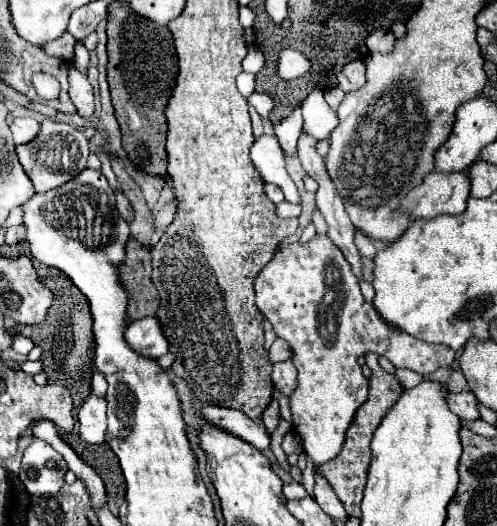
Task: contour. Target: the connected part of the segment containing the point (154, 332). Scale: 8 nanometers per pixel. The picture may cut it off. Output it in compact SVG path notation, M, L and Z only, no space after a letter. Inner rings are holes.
M156 316L134 320L126 330L126 340L130 346L134 346L134 350L138 350L138 354L148 358L160 358L168 354L170 348L170 342Z

